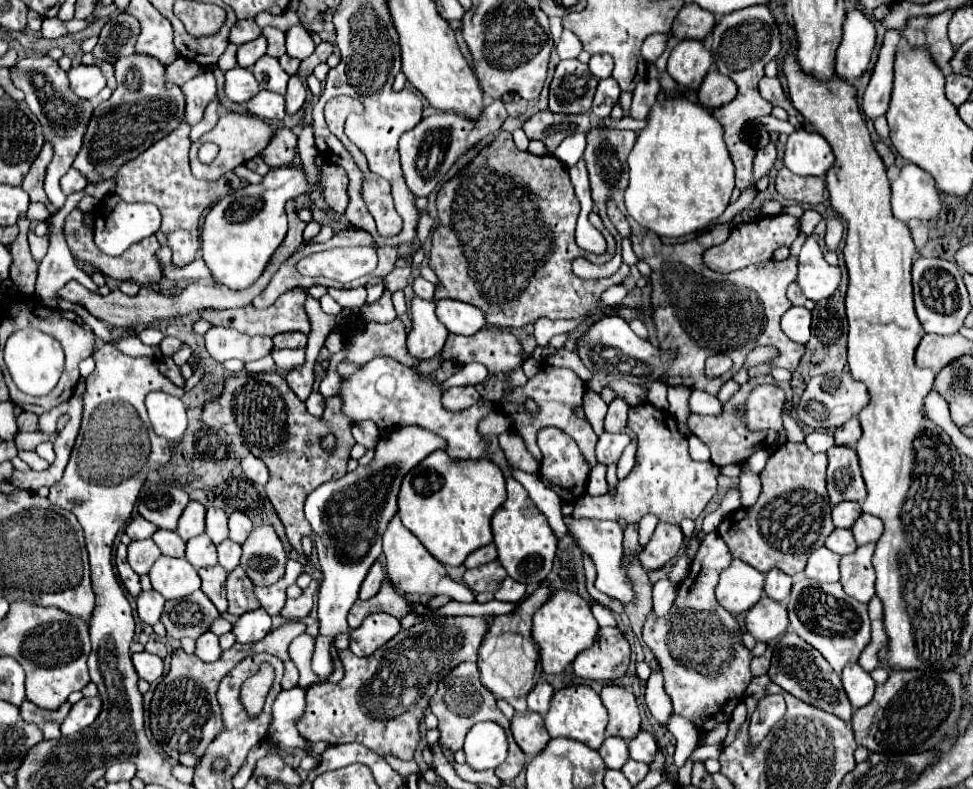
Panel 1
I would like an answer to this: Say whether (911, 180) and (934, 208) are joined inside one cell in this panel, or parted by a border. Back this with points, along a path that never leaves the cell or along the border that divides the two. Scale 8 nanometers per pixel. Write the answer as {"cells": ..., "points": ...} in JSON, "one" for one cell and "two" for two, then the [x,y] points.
{"cells":"one","points":[[924,194]]}

